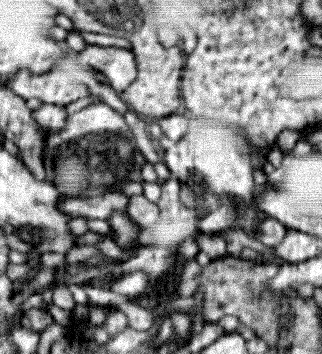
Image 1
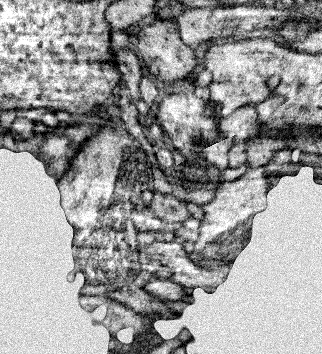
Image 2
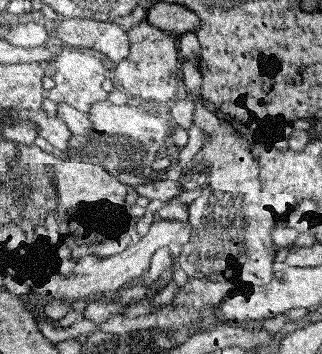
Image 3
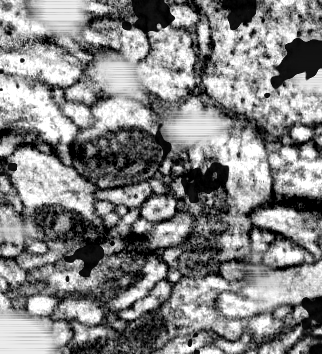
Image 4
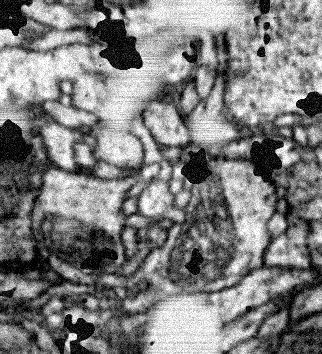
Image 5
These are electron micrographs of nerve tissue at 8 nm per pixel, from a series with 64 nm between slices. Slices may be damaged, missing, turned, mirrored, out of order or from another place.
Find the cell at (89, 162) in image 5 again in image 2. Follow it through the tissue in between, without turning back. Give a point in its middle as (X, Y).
(236, 156)

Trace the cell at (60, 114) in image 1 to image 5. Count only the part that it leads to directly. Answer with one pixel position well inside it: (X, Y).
(126, 151)

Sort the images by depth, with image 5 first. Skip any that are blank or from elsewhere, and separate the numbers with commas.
5, 2, 3, 4, 1

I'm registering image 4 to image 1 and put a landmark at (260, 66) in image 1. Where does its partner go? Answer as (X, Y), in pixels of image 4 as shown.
(274, 56)

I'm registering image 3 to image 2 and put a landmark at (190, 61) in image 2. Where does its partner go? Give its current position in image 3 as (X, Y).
(123, 69)

